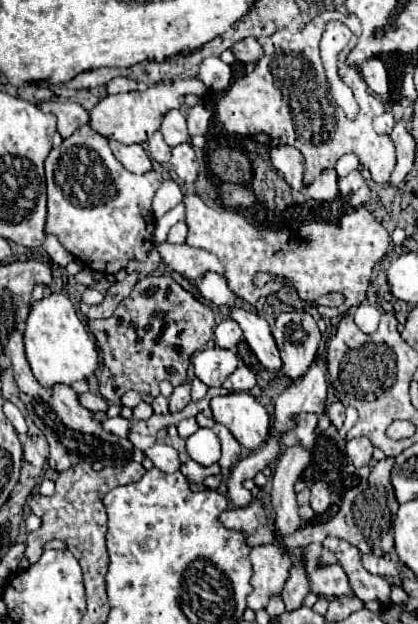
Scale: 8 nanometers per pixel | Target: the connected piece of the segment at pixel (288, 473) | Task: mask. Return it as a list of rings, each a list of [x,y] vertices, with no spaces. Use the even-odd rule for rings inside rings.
[[[302,446],[286,448],[278,458],[272,476],[272,506],[276,510],[274,526],[280,534],[290,534],[300,526],[298,518],[298,502],[294,484],[300,478],[302,470],[310,462],[310,452]]]

